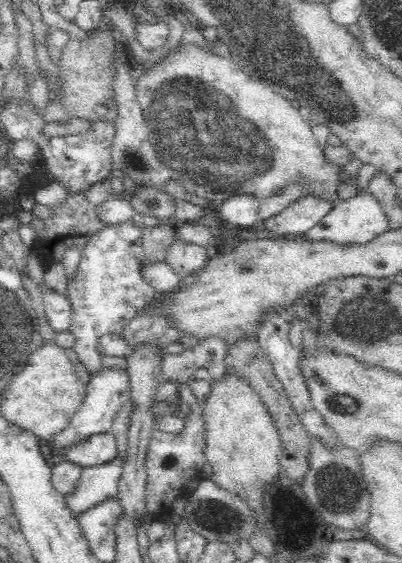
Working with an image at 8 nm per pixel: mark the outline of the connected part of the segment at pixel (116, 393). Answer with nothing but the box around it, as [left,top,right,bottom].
[53,369,132,470]

